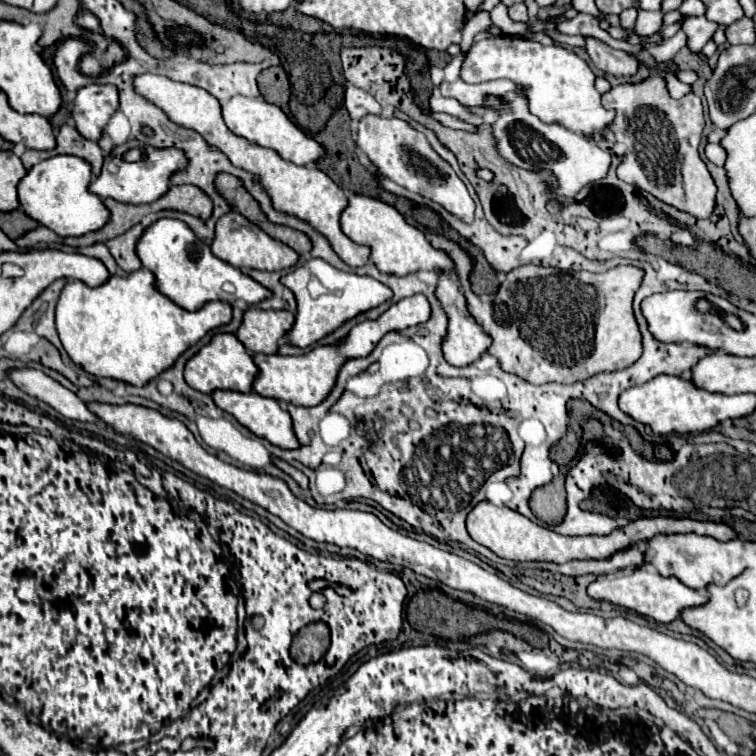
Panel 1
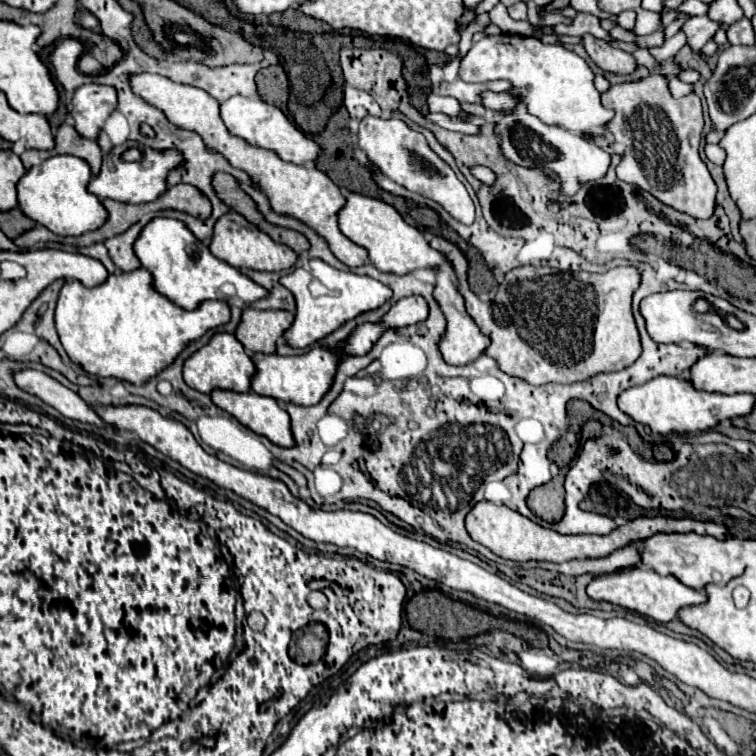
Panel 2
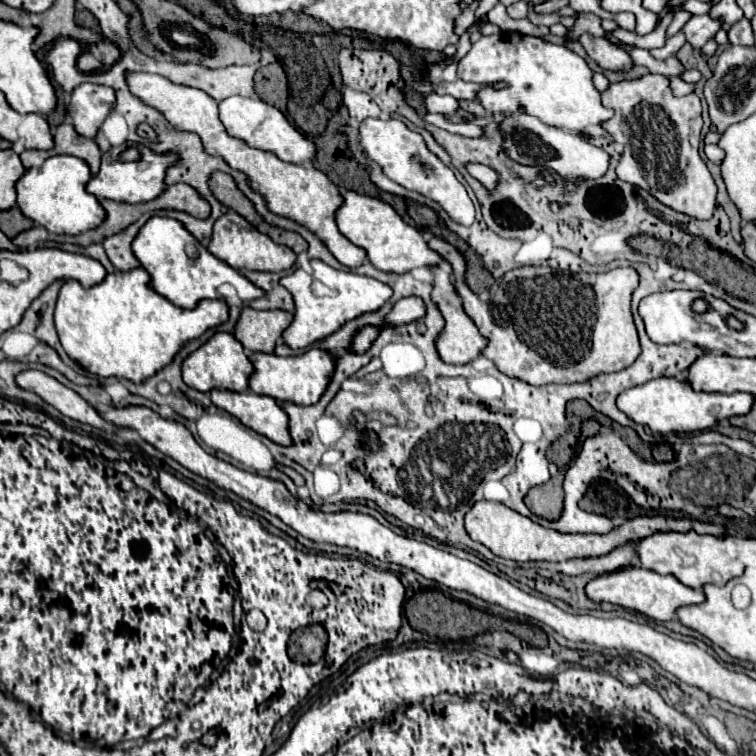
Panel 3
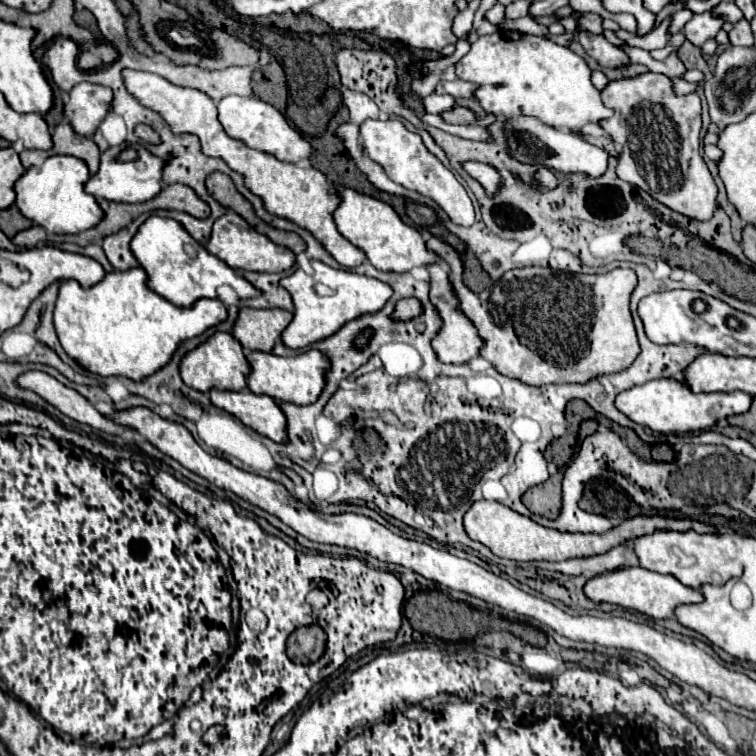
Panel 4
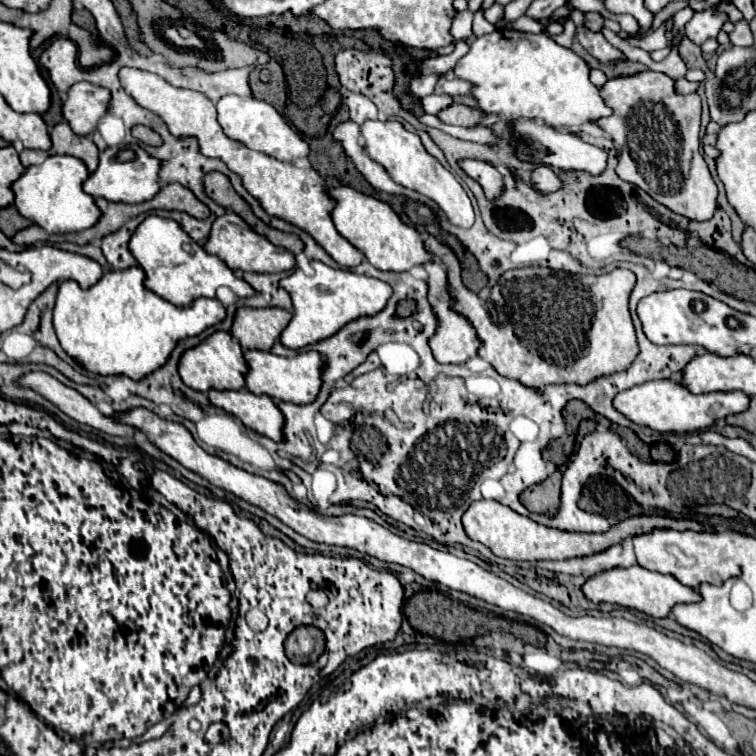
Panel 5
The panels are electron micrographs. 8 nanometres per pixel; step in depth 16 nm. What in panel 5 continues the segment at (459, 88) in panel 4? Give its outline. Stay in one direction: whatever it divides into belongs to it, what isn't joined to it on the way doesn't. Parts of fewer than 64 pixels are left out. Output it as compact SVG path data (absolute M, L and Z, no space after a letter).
M440 80L436 86L436 92L446 92L450 96L468 96L472 92L472 84L464 80Z

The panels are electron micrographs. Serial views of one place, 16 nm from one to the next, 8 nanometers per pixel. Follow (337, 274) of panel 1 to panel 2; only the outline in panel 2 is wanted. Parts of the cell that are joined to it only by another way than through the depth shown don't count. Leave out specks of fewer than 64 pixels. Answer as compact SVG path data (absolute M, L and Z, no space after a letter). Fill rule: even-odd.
M310 260L308 264L310 264L310 272L304 270L304 268L296 268L290 274L280 278L280 282L296 298L296 318L294 318L294 324L290 326L290 330L284 336L288 340L288 344L294 346L294 348L308 348L308 346L312 346L314 342L318 342L324 336L328 336L334 330L338 330L344 322L356 318L362 312L374 310L374 308L382 306L386 300L392 298L392 290L386 284L382 284L382 282L370 278L370 276L358 276L354 272L342 272L342 270L336 270L336 268L328 266L322 260ZM310 276L318 278L328 288L338 288L338 296L312 298L310 292L308 292Z

